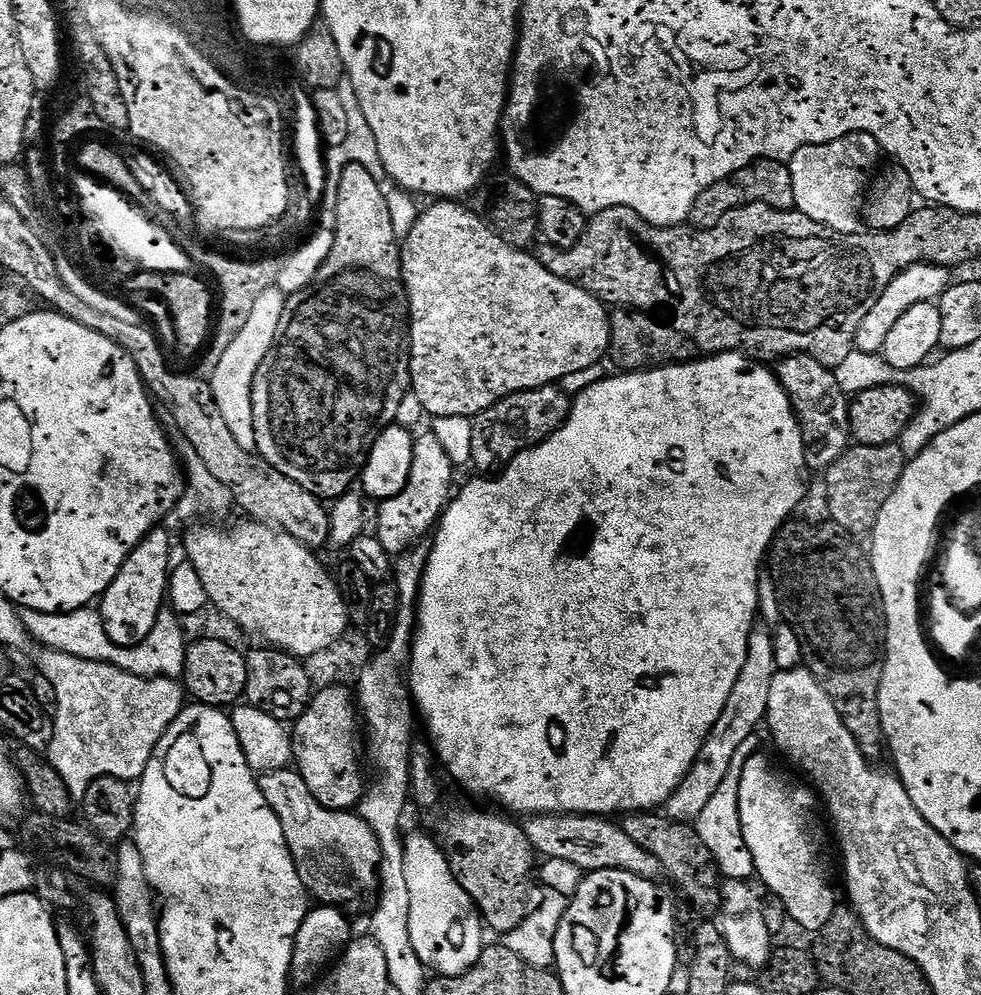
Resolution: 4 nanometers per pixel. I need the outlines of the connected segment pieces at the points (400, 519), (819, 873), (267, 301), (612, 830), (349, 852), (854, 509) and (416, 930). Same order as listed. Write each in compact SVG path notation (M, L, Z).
M428 430L425 431L425 436L417 435L412 445L414 462L410 466L410 478L398 495L379 505L380 517L374 528L374 535L380 539L382 546L386 546L386 550L393 554L425 539L435 529L450 499L448 487L452 484L454 465L446 458L446 452L442 450L438 438Z
M752 756L740 768L738 810L758 880L784 903L791 923L801 924L809 934L815 934L830 922L838 900L824 869L824 836L816 813L818 796L811 787L801 784L787 780L766 757Z
M281 288L262 290L258 302L254 302L254 311L242 330L238 330L238 338L226 346L226 354L222 354L222 362L214 370L210 381L214 390L214 398L218 402L218 410L222 410L222 419L230 434L234 434L238 446L242 450L256 452L256 435L254 434L254 406L252 405L252 383L256 377L258 366L262 366L262 358L274 346L278 334L278 322L282 322L282 310L286 306L288 296Z
M549 814L546 816L530 816L522 824L526 838L530 842L533 853L539 854L544 860L560 859L578 866L580 871L587 874L598 870L622 870L626 874L634 874L643 880L655 881L658 876L660 863L642 846L638 846L632 838L626 838L623 827L615 819L602 816L574 816L571 814Z
M291 767L265 772L259 781L270 810L282 822L282 834L286 834L298 878L302 878L302 886L313 901L324 906L345 906L377 891L380 847L370 826L355 811L335 812L322 806Z
M899 443L886 446L851 445L824 472L829 519L847 535L859 538L871 533L881 506L899 482L907 461Z
M431 835L428 836L408 836L404 841L404 874L410 896L410 942L414 942L414 950L425 969L432 971L433 968L433 973L441 976L457 976L467 968L473 968L484 953L486 925L476 911L476 904L470 894L466 894L466 890L454 878L448 857L441 851L439 843Z

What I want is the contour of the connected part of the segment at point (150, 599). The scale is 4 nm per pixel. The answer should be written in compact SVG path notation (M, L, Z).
M157 526L134 546L126 562L118 570L114 582L105 590L98 604L98 611L106 626L106 634L120 648L141 644L154 622L158 622L160 609L165 607L168 595L168 573L173 567L172 540L164 526Z

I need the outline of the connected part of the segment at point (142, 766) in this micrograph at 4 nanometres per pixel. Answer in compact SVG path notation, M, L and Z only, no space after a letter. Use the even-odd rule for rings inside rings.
M41 651L36 664L39 675L44 676L54 686L56 703L52 722L52 741L46 749L47 759L58 770L62 782L66 782L66 790L73 801L83 801L86 786L94 782L94 778L113 776L129 782L139 781L146 770L162 734L178 718L178 714L186 706L186 693L179 679L166 676L139 676L130 674L113 664L78 658L74 654Z

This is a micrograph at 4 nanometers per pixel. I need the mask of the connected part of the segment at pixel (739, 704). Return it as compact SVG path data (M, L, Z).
M764 626L753 627L750 638L748 639L748 653L746 662L742 662L742 670L738 674L738 682L734 682L734 690L730 690L730 698L726 698L726 710L718 714L718 722L710 730L710 734L704 739L704 744L700 748L700 753L695 762L692 763L692 769L686 774L686 778L676 787L671 797L666 803L667 819L673 820L676 824L692 824L706 810L706 805L710 798L718 791L718 786L722 786L722 778L737 763L736 755L740 752L740 747L752 736L752 731L756 727L765 723L768 714L768 703L770 702L770 682L774 682L778 671L774 662L774 642L772 641L772 632L769 629L760 628Z

